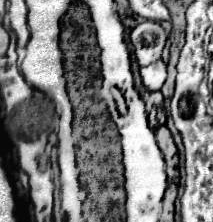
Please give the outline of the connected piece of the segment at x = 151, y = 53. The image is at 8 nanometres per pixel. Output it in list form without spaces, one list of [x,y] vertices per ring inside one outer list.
[[[142,21],[130,33],[130,43],[134,47],[134,57],[140,67],[158,61],[168,35],[156,21]]]

